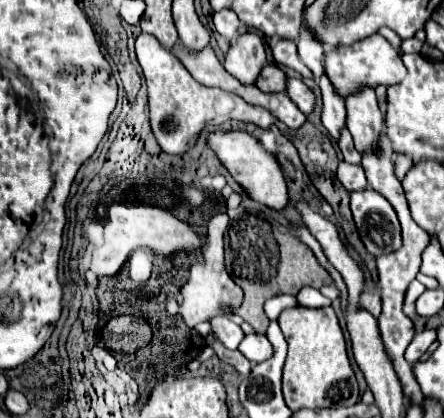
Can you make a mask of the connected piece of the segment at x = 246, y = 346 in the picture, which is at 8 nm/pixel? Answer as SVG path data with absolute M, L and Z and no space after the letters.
M246 335L238 349L240 349L242 355L244 355L246 359L250 359L254 365L256 365L256 363L262 363L262 361L266 361L266 359L270 359L270 357L274 355L272 345L270 345L270 341L266 339L266 335Z

